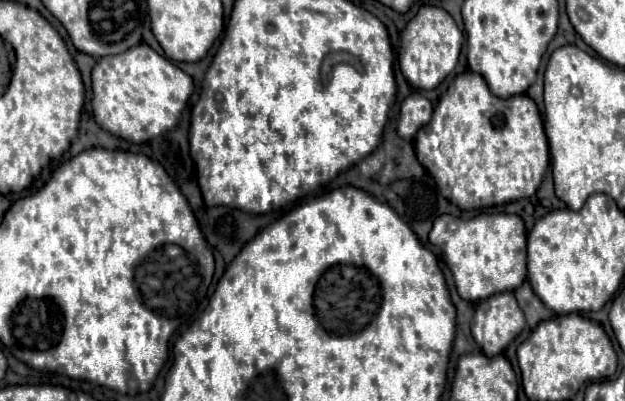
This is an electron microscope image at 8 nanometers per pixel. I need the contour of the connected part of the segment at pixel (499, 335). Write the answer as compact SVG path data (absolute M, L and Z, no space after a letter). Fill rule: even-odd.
M497 293L477 305L471 333L483 353L493 357L501 355L523 327L525 317L513 293Z

